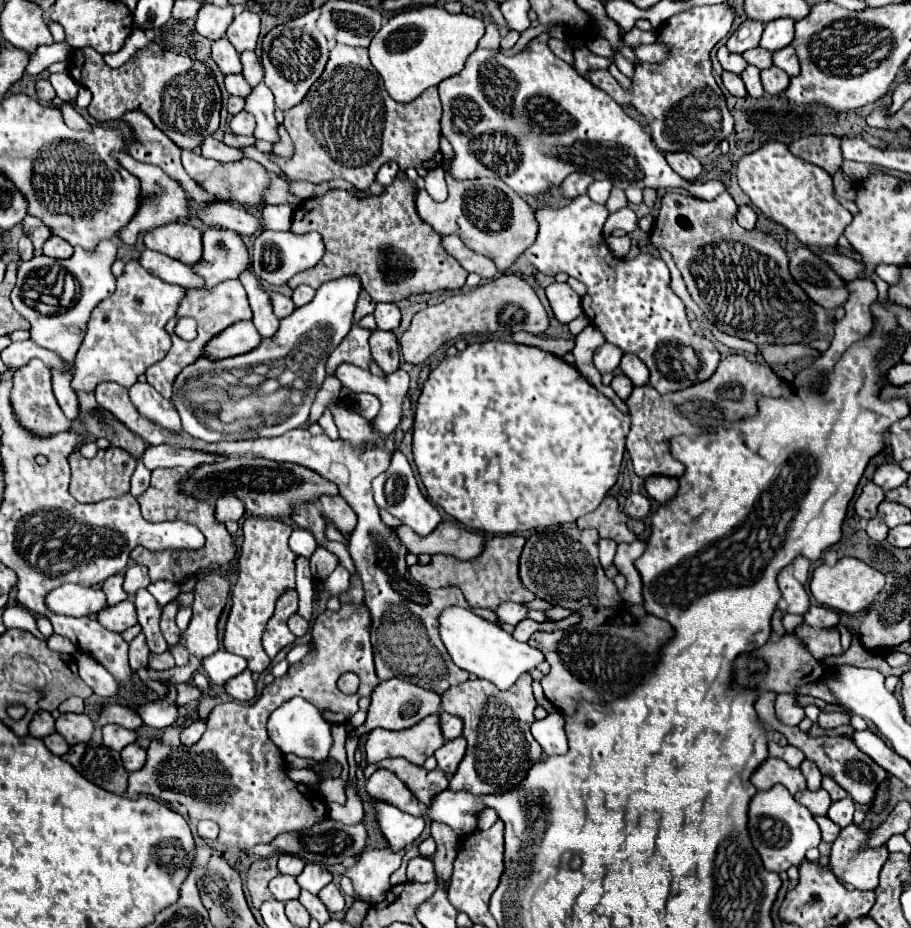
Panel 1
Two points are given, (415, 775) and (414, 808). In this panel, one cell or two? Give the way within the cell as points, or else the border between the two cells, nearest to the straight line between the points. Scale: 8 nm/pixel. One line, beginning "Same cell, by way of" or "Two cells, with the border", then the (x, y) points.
Two cells, with the border (376, 771), (381, 768), (393, 771), (402, 781), (405, 781), (405, 784), (408, 785), (411, 792), (414, 792), (414, 795), (424, 807)

